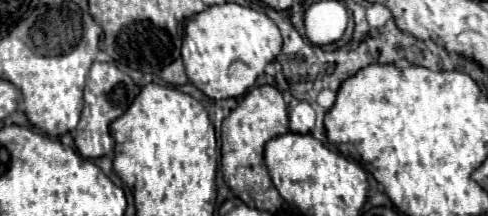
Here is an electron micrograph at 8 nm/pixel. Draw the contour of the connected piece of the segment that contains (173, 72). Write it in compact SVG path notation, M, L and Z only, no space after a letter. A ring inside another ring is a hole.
M173 61L171 65L167 65L163 71L161 71L161 79L169 85L185 85L187 83L187 75L185 75L185 67L183 67L183 61Z

